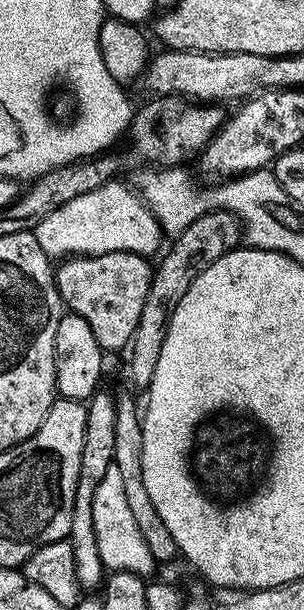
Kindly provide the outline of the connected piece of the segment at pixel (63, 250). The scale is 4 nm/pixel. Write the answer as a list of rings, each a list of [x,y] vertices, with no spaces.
[[[110,181],[99,190],[67,201],[66,205],[61,205],[39,223],[34,235],[45,255],[51,259],[61,259],[74,255],[127,251],[153,256],[163,240],[161,227],[136,190],[117,182]]]

